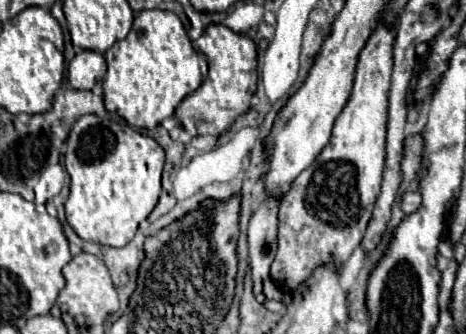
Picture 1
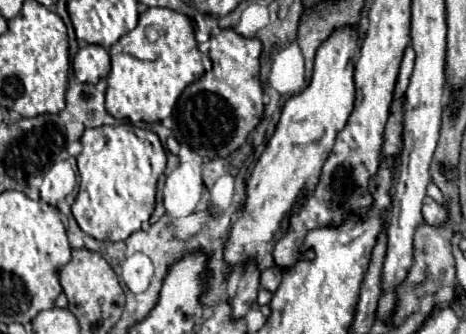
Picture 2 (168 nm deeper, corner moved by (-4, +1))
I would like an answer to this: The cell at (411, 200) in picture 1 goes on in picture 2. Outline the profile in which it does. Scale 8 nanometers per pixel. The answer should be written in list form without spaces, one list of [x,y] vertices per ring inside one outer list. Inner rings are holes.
[[[425,197],[425,201],[423,201],[423,217],[431,225],[441,225],[447,219],[447,207],[441,207],[431,197]]]

